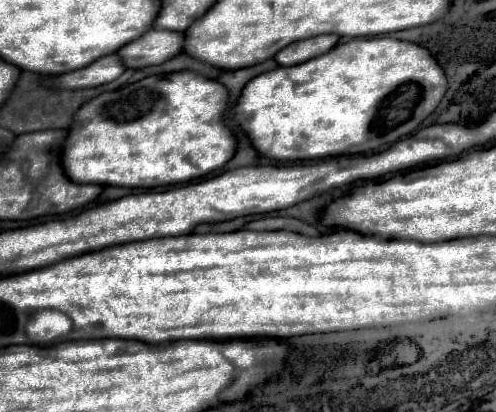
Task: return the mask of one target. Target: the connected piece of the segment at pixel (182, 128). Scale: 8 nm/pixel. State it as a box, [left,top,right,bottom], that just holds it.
[64,71,238,189]

